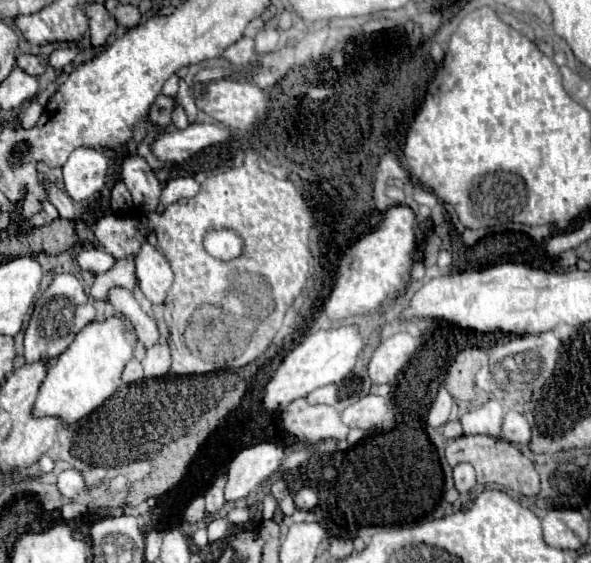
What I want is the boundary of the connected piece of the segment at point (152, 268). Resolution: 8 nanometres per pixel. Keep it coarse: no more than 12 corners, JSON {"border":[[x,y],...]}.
{"border":[[144,242],[136,262],[138,286],[162,304],[174,274],[164,254]]}

